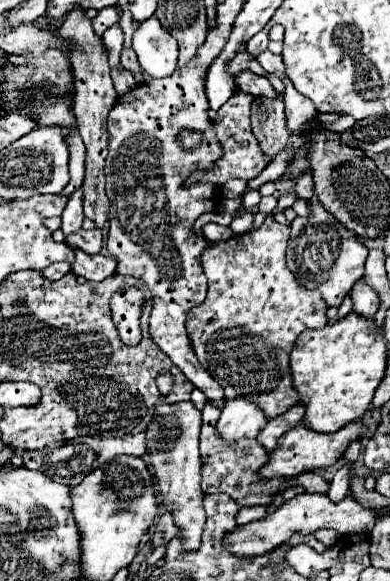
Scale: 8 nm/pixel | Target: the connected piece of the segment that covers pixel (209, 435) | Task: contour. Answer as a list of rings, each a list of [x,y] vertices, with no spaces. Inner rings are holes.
[[[211,401],[203,405],[203,425],[201,425],[201,459],[203,459],[203,493],[227,493],[233,497],[241,507],[251,505],[269,505],[271,497],[279,491],[283,479],[259,479],[257,469],[267,463],[267,451],[259,447],[257,439],[241,439],[239,443],[219,443],[215,439],[215,419],[219,419],[219,407]],[[259,483],[259,487],[257,487]]]

